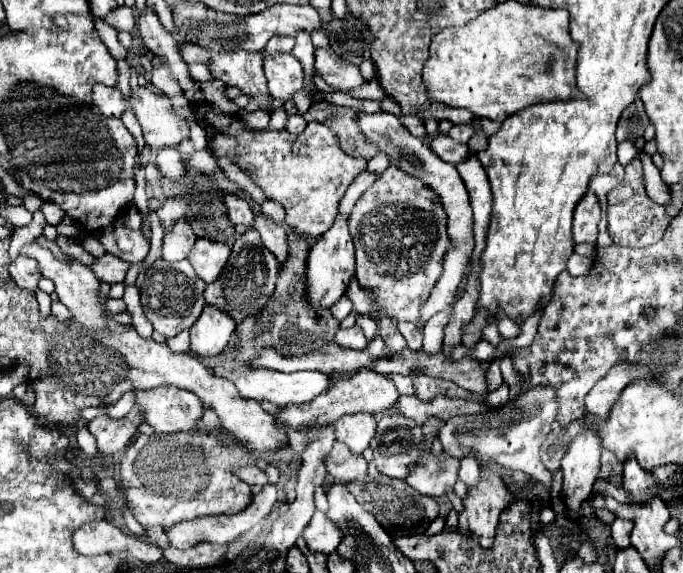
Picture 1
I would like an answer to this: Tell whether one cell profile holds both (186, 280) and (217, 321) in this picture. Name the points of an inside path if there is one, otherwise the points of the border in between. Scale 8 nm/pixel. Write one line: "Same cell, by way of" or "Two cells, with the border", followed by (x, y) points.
Two cells, with the border (189, 329), (196, 323), (196, 320), (199, 320), (199, 317), (201, 316), (201, 313), (203, 312), (204, 306), (206, 304)

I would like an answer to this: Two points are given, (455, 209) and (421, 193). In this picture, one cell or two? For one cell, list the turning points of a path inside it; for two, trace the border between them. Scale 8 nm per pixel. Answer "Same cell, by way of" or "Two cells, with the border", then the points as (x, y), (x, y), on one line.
Two cells, with the border (396, 163), (404, 172), (422, 180), (424, 184), (427, 184), (438, 195), (447, 216), (447, 231), (449, 241), (451, 242), (451, 246), (448, 248)

